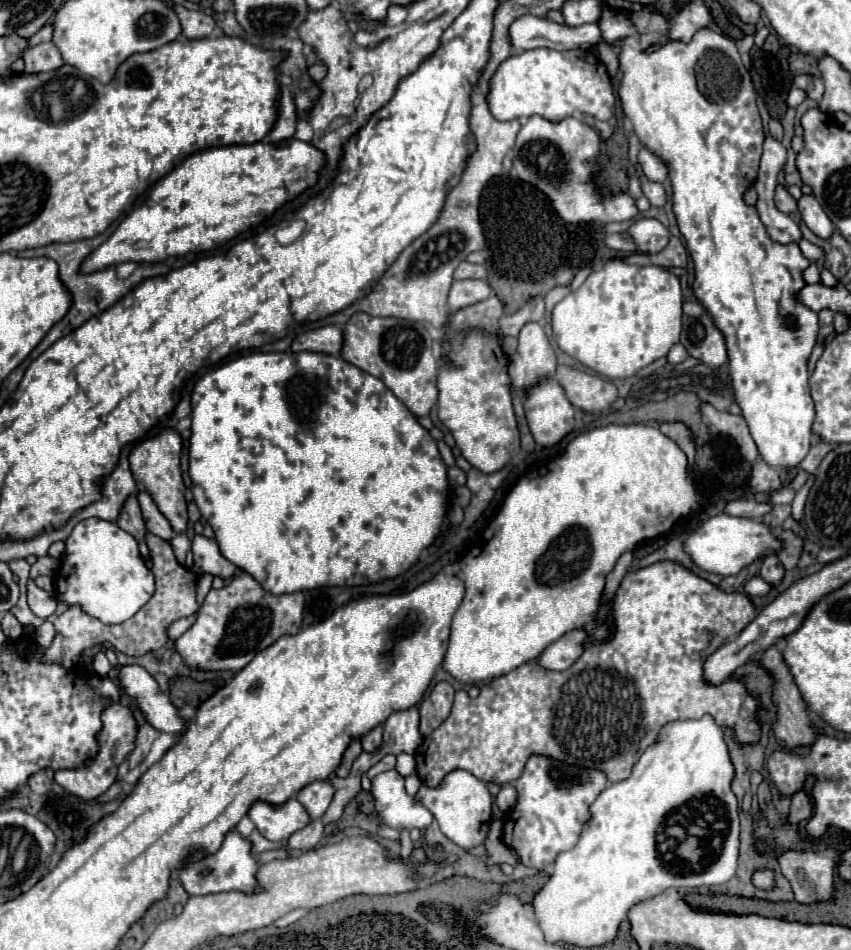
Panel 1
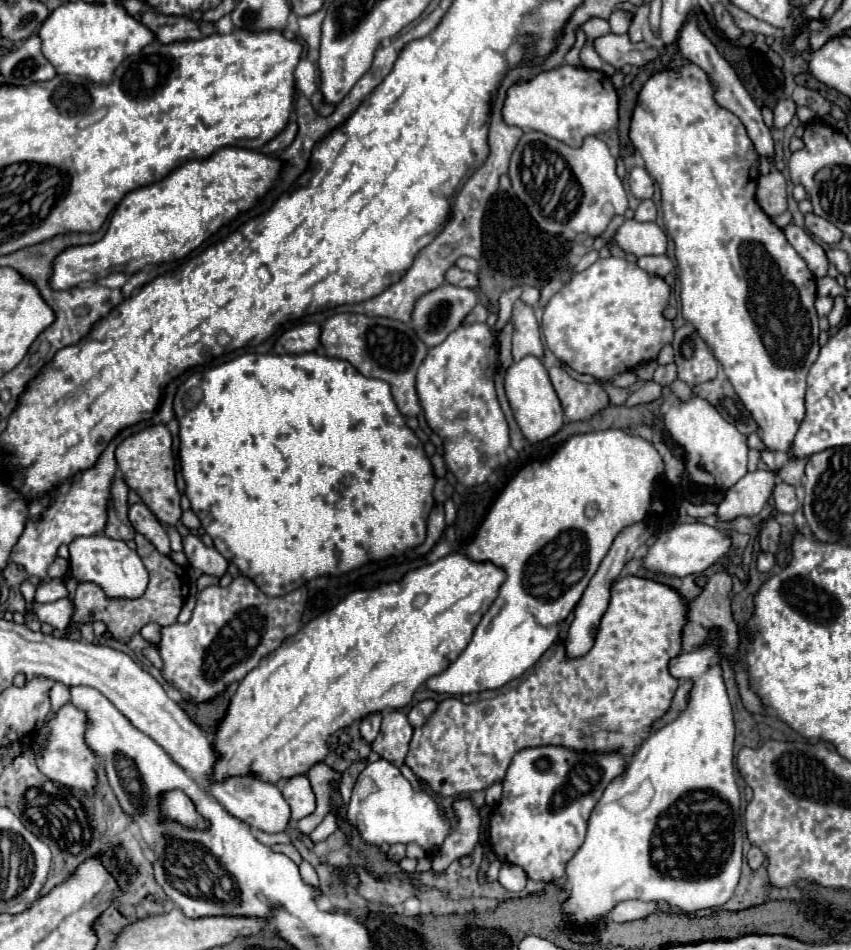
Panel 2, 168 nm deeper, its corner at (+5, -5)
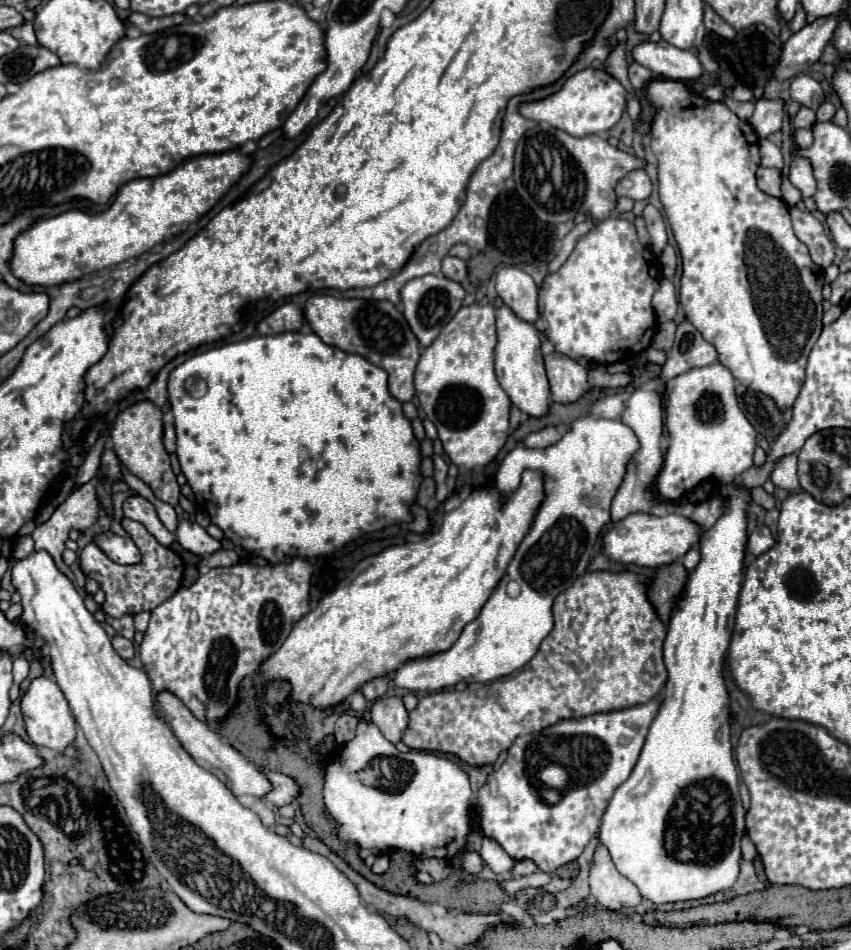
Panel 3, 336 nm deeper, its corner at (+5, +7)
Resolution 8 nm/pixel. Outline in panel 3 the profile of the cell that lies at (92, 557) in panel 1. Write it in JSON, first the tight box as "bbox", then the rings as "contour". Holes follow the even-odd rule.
{"bbox":[95,532,141,564],"contour":[[[105,532],[101,536],[95,536],[95,540],[101,544],[101,548],[105,548],[105,552],[109,552],[109,556],[113,556],[113,560],[117,560],[117,564],[137,564],[137,560],[141,560],[137,546],[127,536]]]}

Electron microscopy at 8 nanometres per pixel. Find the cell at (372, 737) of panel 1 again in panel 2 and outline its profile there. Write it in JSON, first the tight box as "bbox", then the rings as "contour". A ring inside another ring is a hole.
{"bbox":[361,714,381,744],"contour":[[[371,714],[365,720],[361,720],[361,736],[367,744],[371,744],[375,740],[375,736],[379,734],[379,724],[381,724],[381,714]]]}

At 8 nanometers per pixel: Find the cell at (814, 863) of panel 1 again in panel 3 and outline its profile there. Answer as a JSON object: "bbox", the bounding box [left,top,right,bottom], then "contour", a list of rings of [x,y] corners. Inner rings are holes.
{"bbox":[741,835,757,860],"contour":[[[747,835],[741,839],[741,852],[743,860],[754,860],[757,856],[757,850]]]}

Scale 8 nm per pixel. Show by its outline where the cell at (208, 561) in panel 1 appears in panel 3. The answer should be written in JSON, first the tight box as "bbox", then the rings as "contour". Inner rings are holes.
{"bbox":[175,520,221,556],"contour":[[[189,520],[179,522],[175,534],[177,534],[179,544],[181,544],[185,550],[189,550],[189,552],[193,552],[193,554],[197,554],[197,556],[213,554],[213,552],[217,552],[217,550],[221,548],[221,542],[215,540],[215,538],[211,538],[211,536],[207,534],[207,530],[201,528],[197,522],[189,522]]]}

